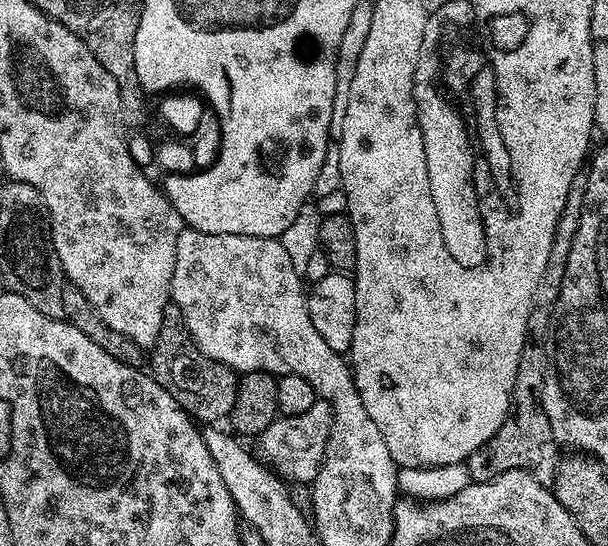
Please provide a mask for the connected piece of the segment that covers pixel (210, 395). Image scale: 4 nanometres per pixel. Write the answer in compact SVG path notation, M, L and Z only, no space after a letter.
M169 302L164 311L162 326L158 330L158 342L150 350L150 375L160 383L188 411L193 420L204 426L212 426L216 420L227 421L234 410L234 398L238 398L240 381L237 373L214 358L202 354L192 340L190 330L184 324L178 306Z

